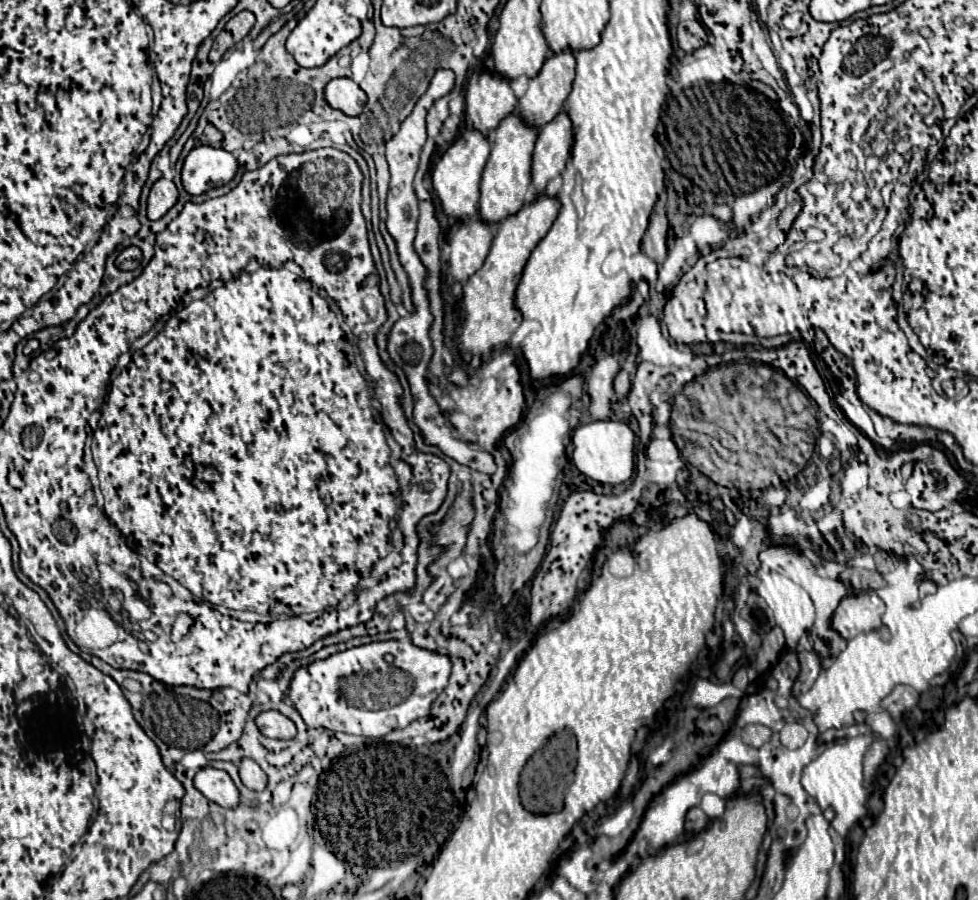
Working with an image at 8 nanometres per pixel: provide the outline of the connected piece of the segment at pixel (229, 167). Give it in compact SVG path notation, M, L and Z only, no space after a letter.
M210 145L194 147L182 165L182 187L190 195L202 195L214 187L226 185L238 169L238 161L224 149Z

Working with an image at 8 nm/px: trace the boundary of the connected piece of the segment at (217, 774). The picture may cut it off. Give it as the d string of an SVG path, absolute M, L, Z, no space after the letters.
M212 767L200 769L196 773L196 777L194 777L194 787L204 797L208 797L210 801L218 803L220 807L234 809L240 803L240 793L238 793L234 781L230 779L230 775L226 771L212 769Z

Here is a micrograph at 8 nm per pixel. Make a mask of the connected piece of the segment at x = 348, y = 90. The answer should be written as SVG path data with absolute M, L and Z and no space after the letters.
M338 77L332 79L326 85L326 101L330 103L330 107L342 111L344 115L360 115L364 105L366 105L366 93L360 89L358 83L354 83L348 77Z

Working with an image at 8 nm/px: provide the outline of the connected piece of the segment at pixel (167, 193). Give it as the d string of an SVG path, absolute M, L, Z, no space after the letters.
M158 179L148 195L148 219L160 219L178 201L178 189L168 179Z

